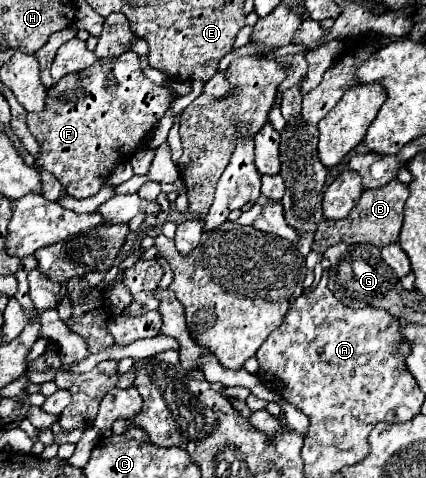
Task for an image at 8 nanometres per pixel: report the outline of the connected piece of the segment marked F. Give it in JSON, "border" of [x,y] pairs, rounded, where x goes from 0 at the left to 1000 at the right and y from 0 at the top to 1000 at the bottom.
{"border":[[[305,105],[277,121],[225,126],[225,134],[216,134],[211,142],[155,155],[113,188],[108,226],[99,234],[61,238],[66,268],[94,305],[85,351],[122,360],[169,414],[216,410],[235,397],[244,377],[277,343],[305,335],[305,322],[333,301],[333,289],[343,289],[352,272],[371,259],[394,222],[399,197],[333,155],[324,113]]]}

